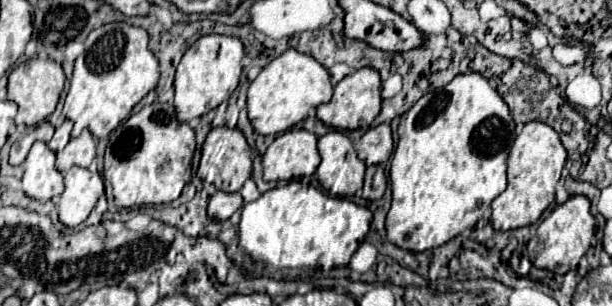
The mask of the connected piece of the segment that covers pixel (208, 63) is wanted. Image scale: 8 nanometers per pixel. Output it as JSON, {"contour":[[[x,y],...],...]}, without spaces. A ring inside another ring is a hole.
{"contour":[[[205,35],[199,37],[183,55],[175,73],[175,113],[179,121],[189,123],[221,105],[237,89],[241,77],[243,43],[237,37]]]}

